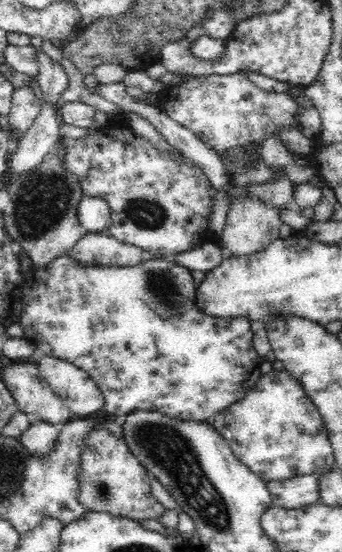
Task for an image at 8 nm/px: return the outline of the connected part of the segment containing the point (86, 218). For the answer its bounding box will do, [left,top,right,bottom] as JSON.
[77,196,112,232]

